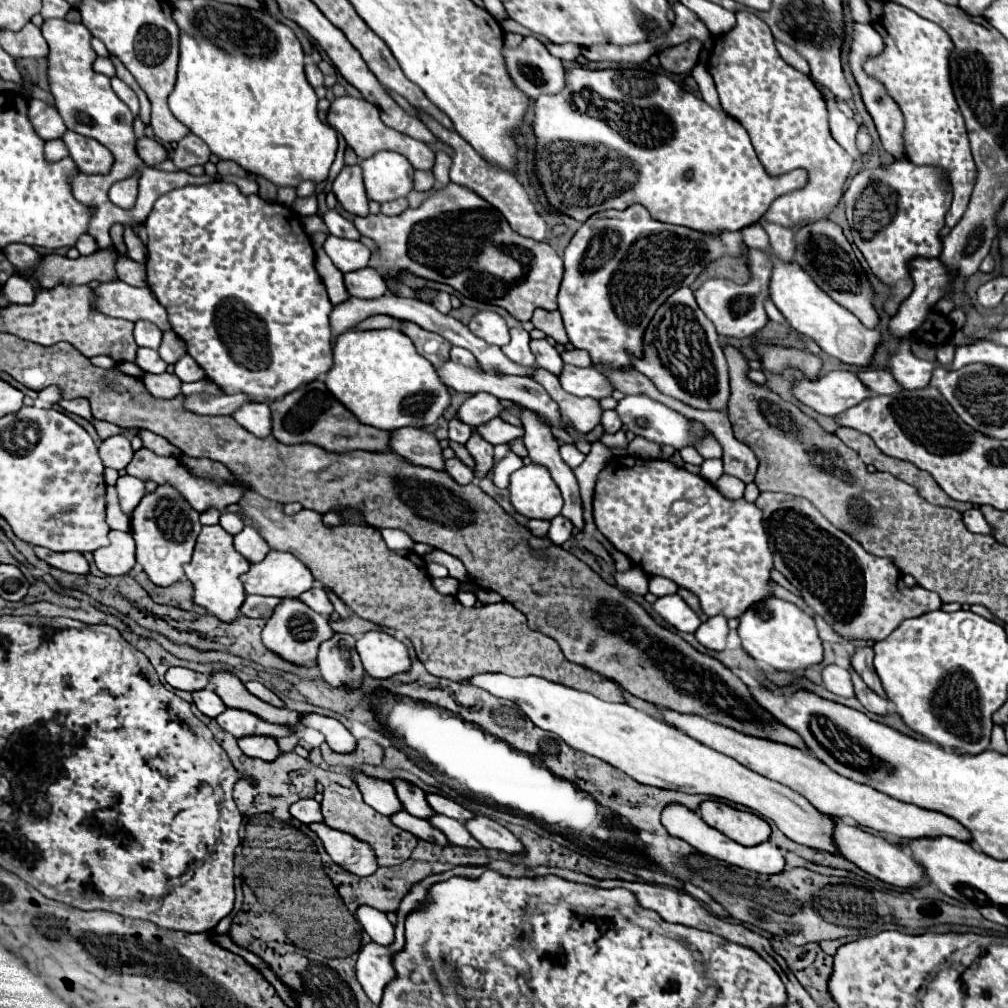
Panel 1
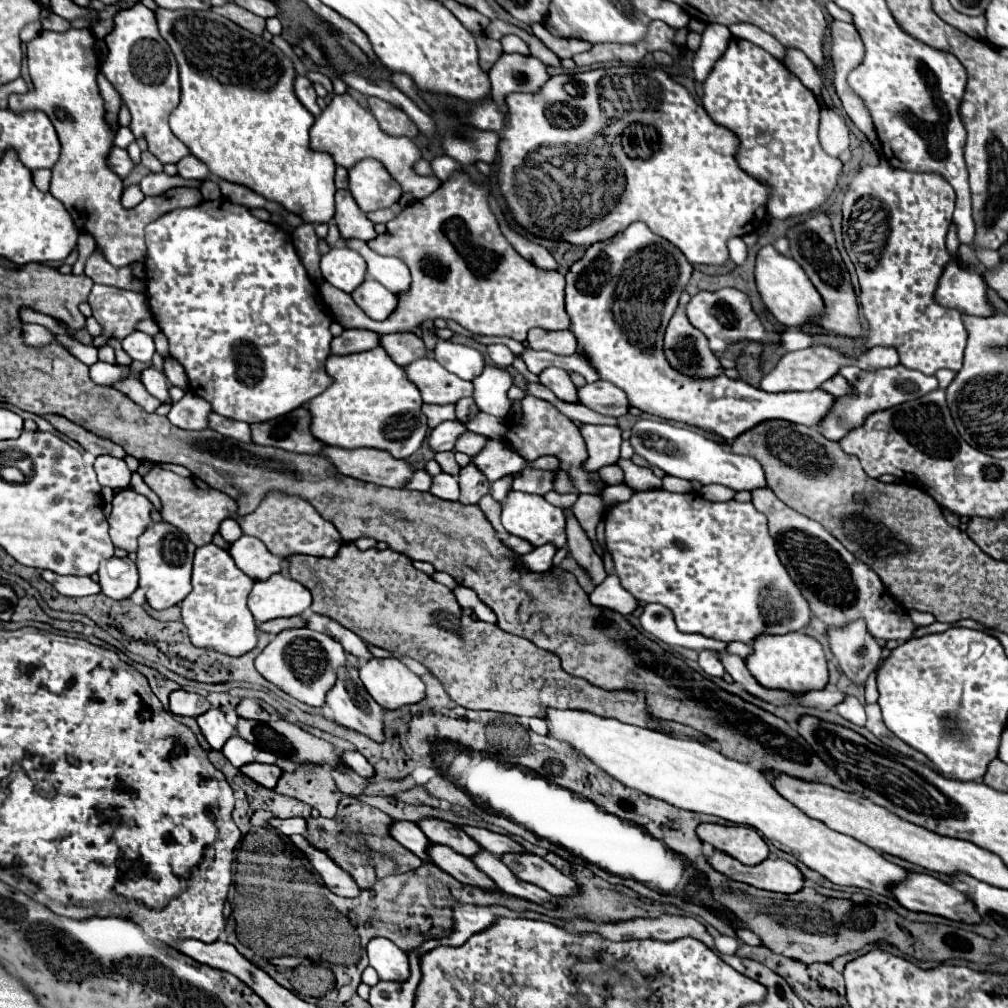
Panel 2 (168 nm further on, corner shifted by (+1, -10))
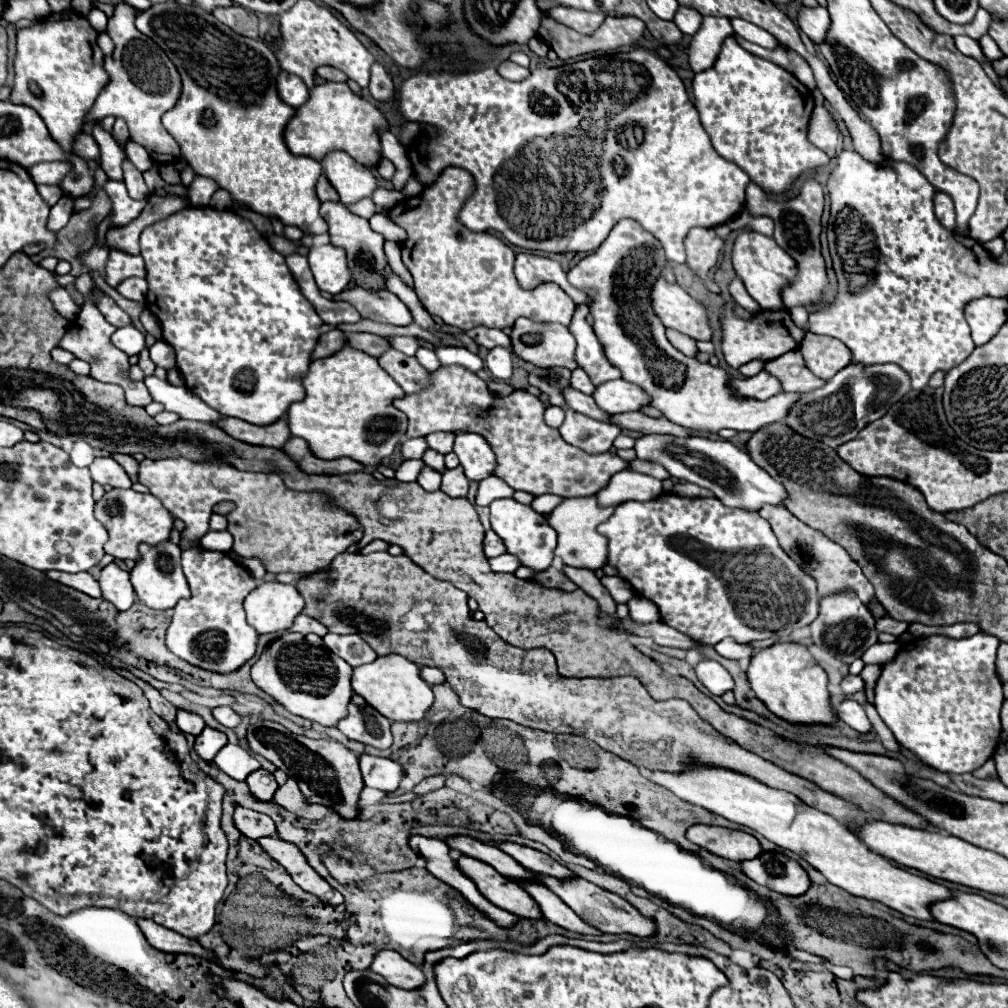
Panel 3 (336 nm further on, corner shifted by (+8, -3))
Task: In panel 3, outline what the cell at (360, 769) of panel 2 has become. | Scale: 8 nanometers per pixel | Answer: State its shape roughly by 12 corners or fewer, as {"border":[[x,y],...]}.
{"border":[[362,754],[366,786],[398,790],[404,768],[390,758]]}

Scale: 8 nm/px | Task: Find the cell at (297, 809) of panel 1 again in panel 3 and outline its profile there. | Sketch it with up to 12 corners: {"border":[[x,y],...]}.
{"border":[[236,808],[234,824],[242,836],[258,840],[276,832],[260,812]]}

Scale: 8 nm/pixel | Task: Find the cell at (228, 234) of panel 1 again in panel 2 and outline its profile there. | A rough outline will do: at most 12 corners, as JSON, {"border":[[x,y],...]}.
{"border":[[221,197],[145,227],[151,313],[215,413],[329,387],[289,231]]}

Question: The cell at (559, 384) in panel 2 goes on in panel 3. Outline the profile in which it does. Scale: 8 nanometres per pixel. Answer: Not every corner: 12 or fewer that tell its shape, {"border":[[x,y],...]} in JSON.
{"border":[[574,388],[564,390],[568,408],[600,422],[610,414],[600,410],[592,396]]}

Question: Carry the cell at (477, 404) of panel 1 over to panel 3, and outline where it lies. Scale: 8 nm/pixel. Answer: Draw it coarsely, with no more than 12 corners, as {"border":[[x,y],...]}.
{"border":[[424,438],[404,440],[402,458],[422,458],[426,450]]}

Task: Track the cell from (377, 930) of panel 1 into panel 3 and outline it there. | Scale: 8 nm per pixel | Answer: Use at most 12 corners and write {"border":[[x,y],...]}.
{"border":[[380,950],[370,968],[388,984],[422,988],[422,970],[394,950]]}

